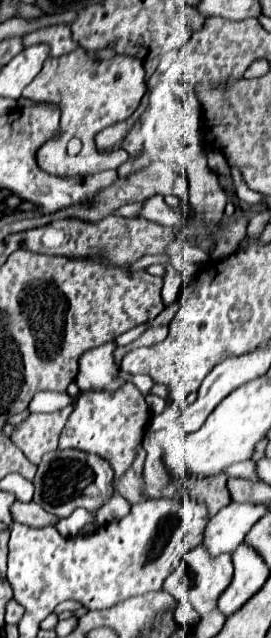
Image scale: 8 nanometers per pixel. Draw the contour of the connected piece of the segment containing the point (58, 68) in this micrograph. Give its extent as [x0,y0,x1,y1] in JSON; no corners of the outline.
[22,48,144,176]

